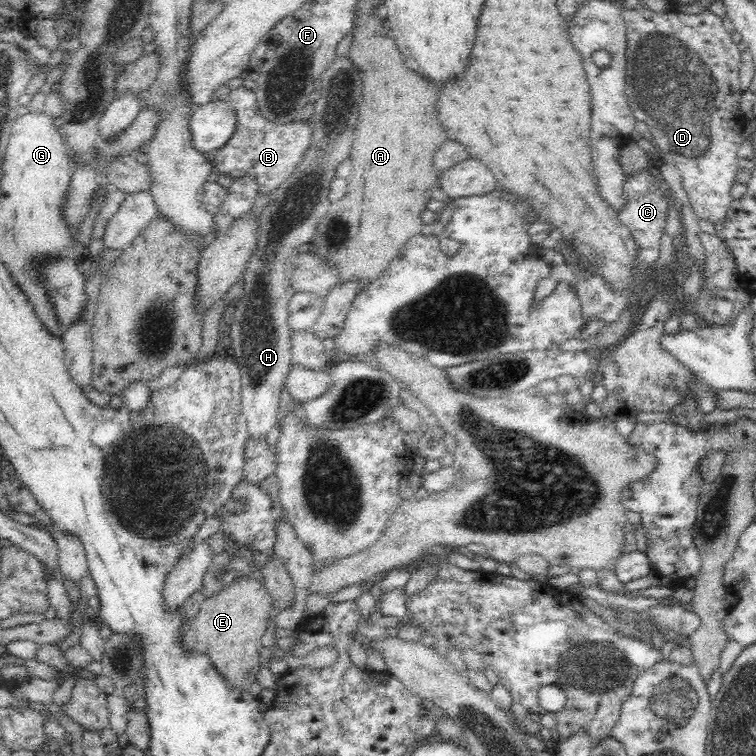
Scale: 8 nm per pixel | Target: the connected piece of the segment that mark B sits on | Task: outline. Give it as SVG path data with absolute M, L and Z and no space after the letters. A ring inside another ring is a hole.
M239 86L229 92L227 101L236 112L237 122L234 134L214 152L214 171L228 174L232 178L242 178L249 174L255 180L262 196L270 195L292 176L306 150L312 146L312 119L292 121L289 125L271 122L260 113L257 96L250 88Z

